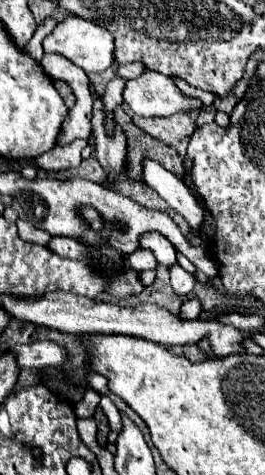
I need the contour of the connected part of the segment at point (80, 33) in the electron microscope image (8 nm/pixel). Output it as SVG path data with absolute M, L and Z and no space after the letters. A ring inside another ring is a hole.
M69 16L67 20L59 22L55 26L55 30L43 40L43 50L45 52L63 54L73 64L83 68L87 74L103 72L103 70L107 70L115 62L115 58L113 58L113 50L115 50L113 34L107 28L103 28L103 26L99 26L99 24L91 22L91 20L79 18L79 16Z

